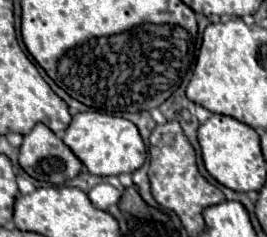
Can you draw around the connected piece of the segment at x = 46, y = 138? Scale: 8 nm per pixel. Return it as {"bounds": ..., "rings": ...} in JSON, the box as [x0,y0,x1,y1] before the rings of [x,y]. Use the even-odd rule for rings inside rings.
{"bounds":[18,124,82,184],"rings":[[[36,124],[30,134],[24,136],[24,142],[20,146],[18,162],[26,174],[30,174],[36,180],[50,182],[50,184],[64,184],[66,180],[74,178],[82,170],[82,162],[72,154],[72,150],[44,124]]]}

